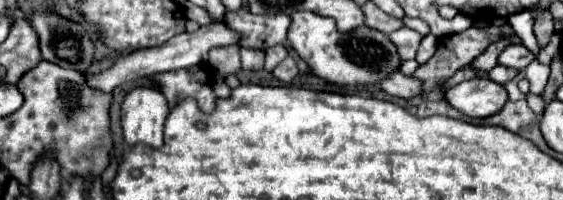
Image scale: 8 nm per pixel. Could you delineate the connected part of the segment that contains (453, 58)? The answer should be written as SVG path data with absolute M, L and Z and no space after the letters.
M508 22L502 24L502 26L494 26L494 24L492 24L492 26L484 28L484 30L468 28L468 30L464 30L464 32L458 32L458 34L452 34L452 36L444 36L444 38L438 40L438 48L436 48L434 56L432 56L426 64L422 64L422 66L414 72L414 76L424 82L424 90L432 90L432 88L438 86L438 82L440 82L442 78L450 78L456 70L464 68L464 66L470 64L478 54L482 54L492 42L502 40L502 38L508 38L512 44L520 44L520 38L516 36L516 32L512 30L512 26L510 26Z

